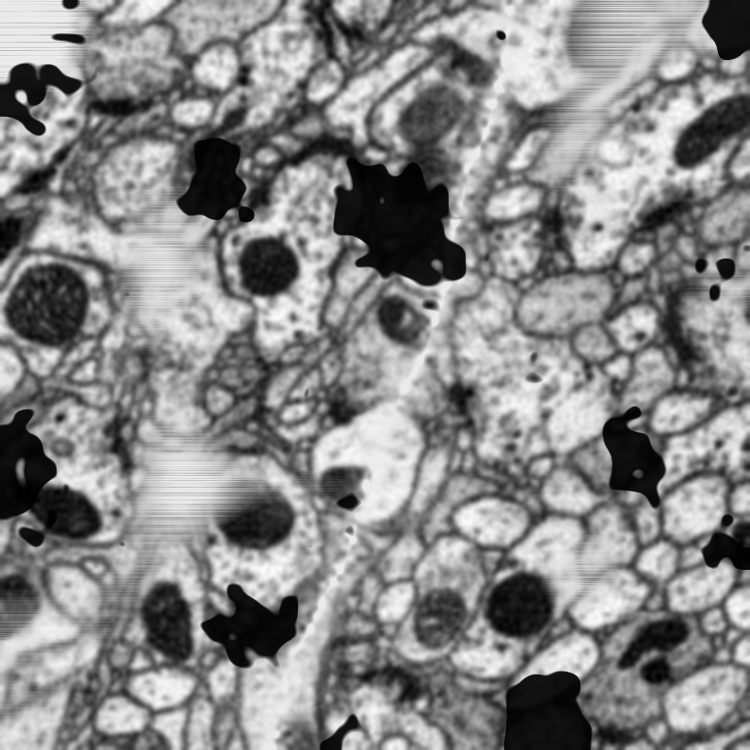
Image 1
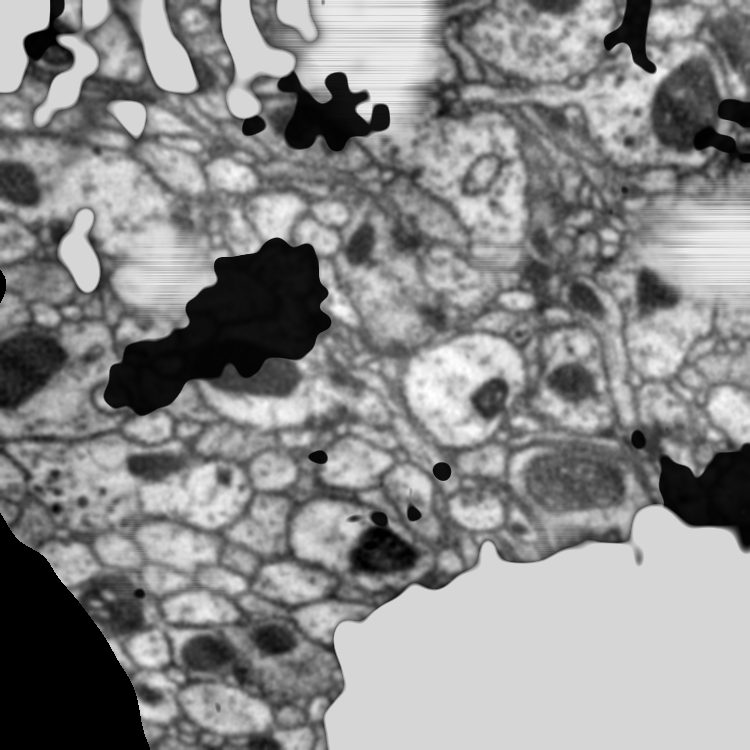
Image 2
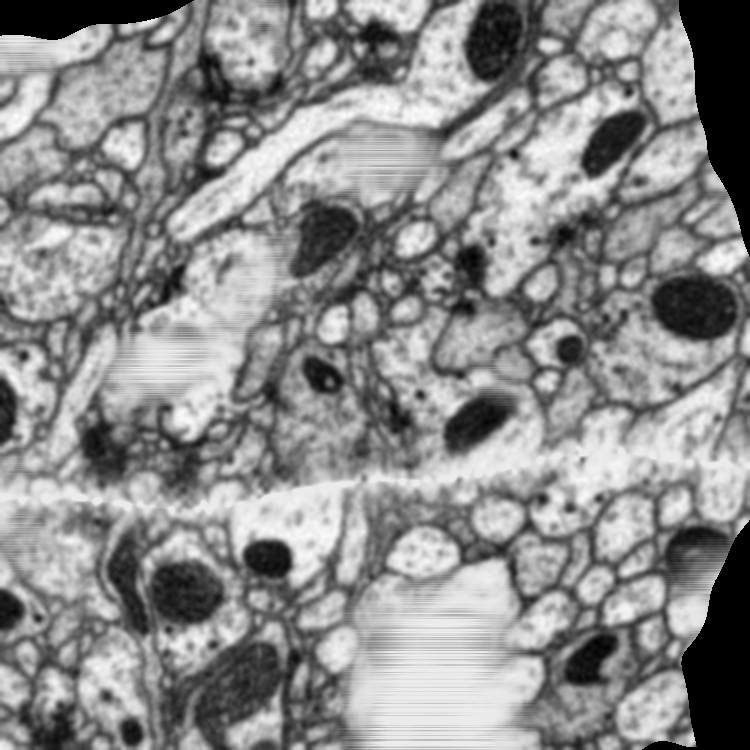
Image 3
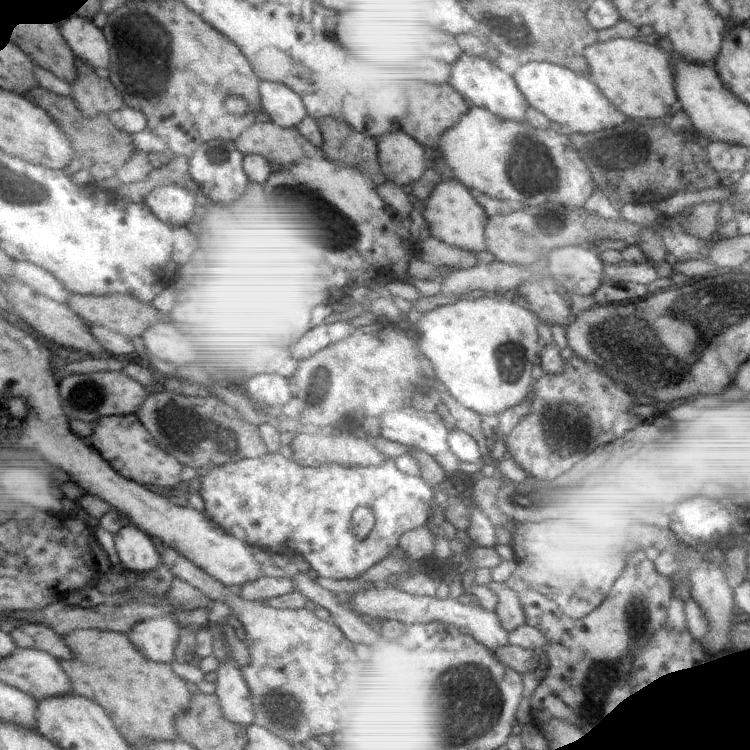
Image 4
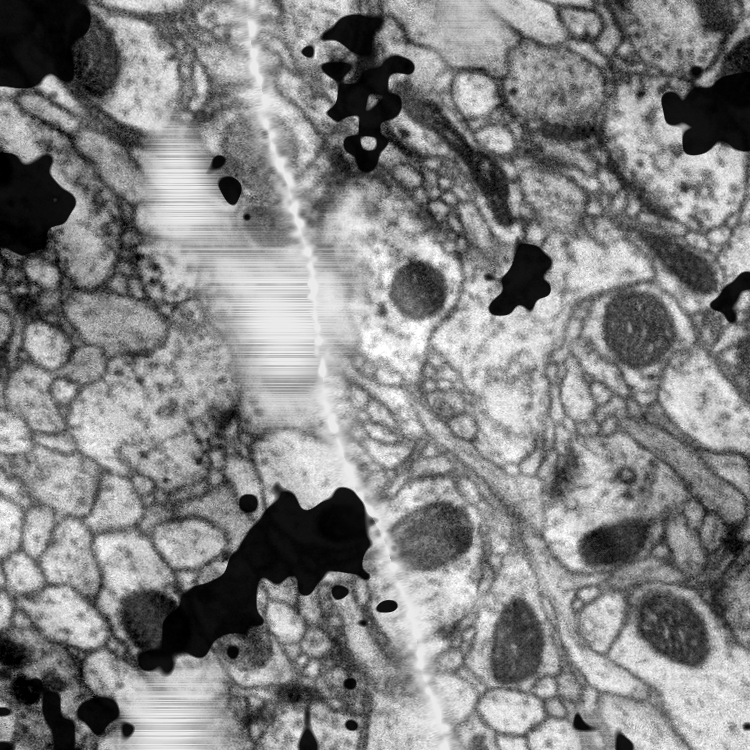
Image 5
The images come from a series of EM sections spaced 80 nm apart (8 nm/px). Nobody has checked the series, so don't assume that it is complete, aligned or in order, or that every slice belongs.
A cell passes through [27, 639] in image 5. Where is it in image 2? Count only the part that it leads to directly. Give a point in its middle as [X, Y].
[275, 654]

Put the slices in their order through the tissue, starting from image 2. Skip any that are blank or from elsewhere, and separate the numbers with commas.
2, 4, 3, 1, 5

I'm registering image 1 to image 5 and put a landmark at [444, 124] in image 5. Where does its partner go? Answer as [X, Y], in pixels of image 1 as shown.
[245, 100]

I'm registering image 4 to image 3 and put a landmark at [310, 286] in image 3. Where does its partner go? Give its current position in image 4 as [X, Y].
[240, 421]

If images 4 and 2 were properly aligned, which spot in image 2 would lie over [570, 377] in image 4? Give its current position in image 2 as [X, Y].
[540, 424]

